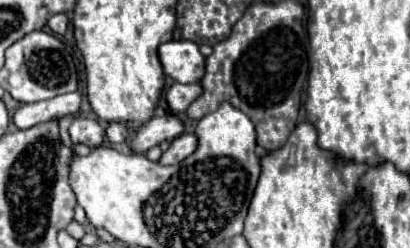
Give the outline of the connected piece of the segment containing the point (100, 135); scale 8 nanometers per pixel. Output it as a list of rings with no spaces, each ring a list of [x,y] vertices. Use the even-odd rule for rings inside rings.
[[[77,118],[73,120],[71,128],[69,128],[69,134],[71,134],[71,140],[75,144],[87,144],[89,148],[97,148],[103,144],[103,138],[105,138],[105,130],[99,122],[95,120],[89,120],[89,118]]]

